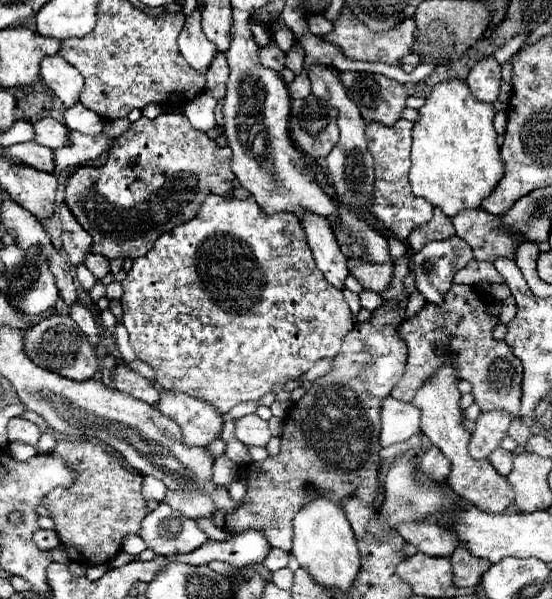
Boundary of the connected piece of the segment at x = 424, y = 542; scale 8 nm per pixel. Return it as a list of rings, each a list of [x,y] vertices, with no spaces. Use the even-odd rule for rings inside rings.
[[[401,523],[399,535],[415,545],[421,553],[429,557],[451,557],[451,553],[457,549],[457,537],[443,529],[441,525],[429,525],[429,523]]]

